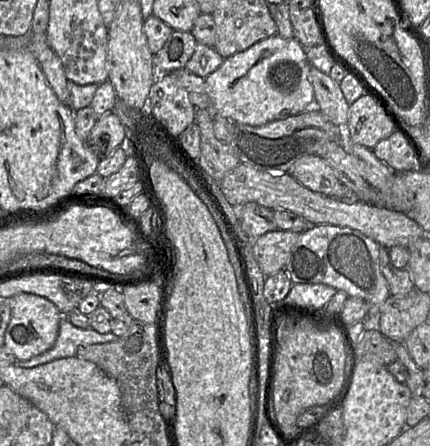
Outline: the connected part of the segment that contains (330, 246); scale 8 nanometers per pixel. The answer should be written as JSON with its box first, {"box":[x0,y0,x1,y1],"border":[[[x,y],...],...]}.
{"box":[285,224,391,330],"border":[[[330,224],[315,225],[300,233],[298,241],[291,250],[285,271],[293,284],[323,283],[332,286],[336,290],[345,291],[349,297],[364,299],[370,305],[367,315],[361,320],[364,323],[364,330],[365,328],[379,330],[380,309],[391,295],[387,281],[380,268],[379,251],[380,245],[359,231]]]}

